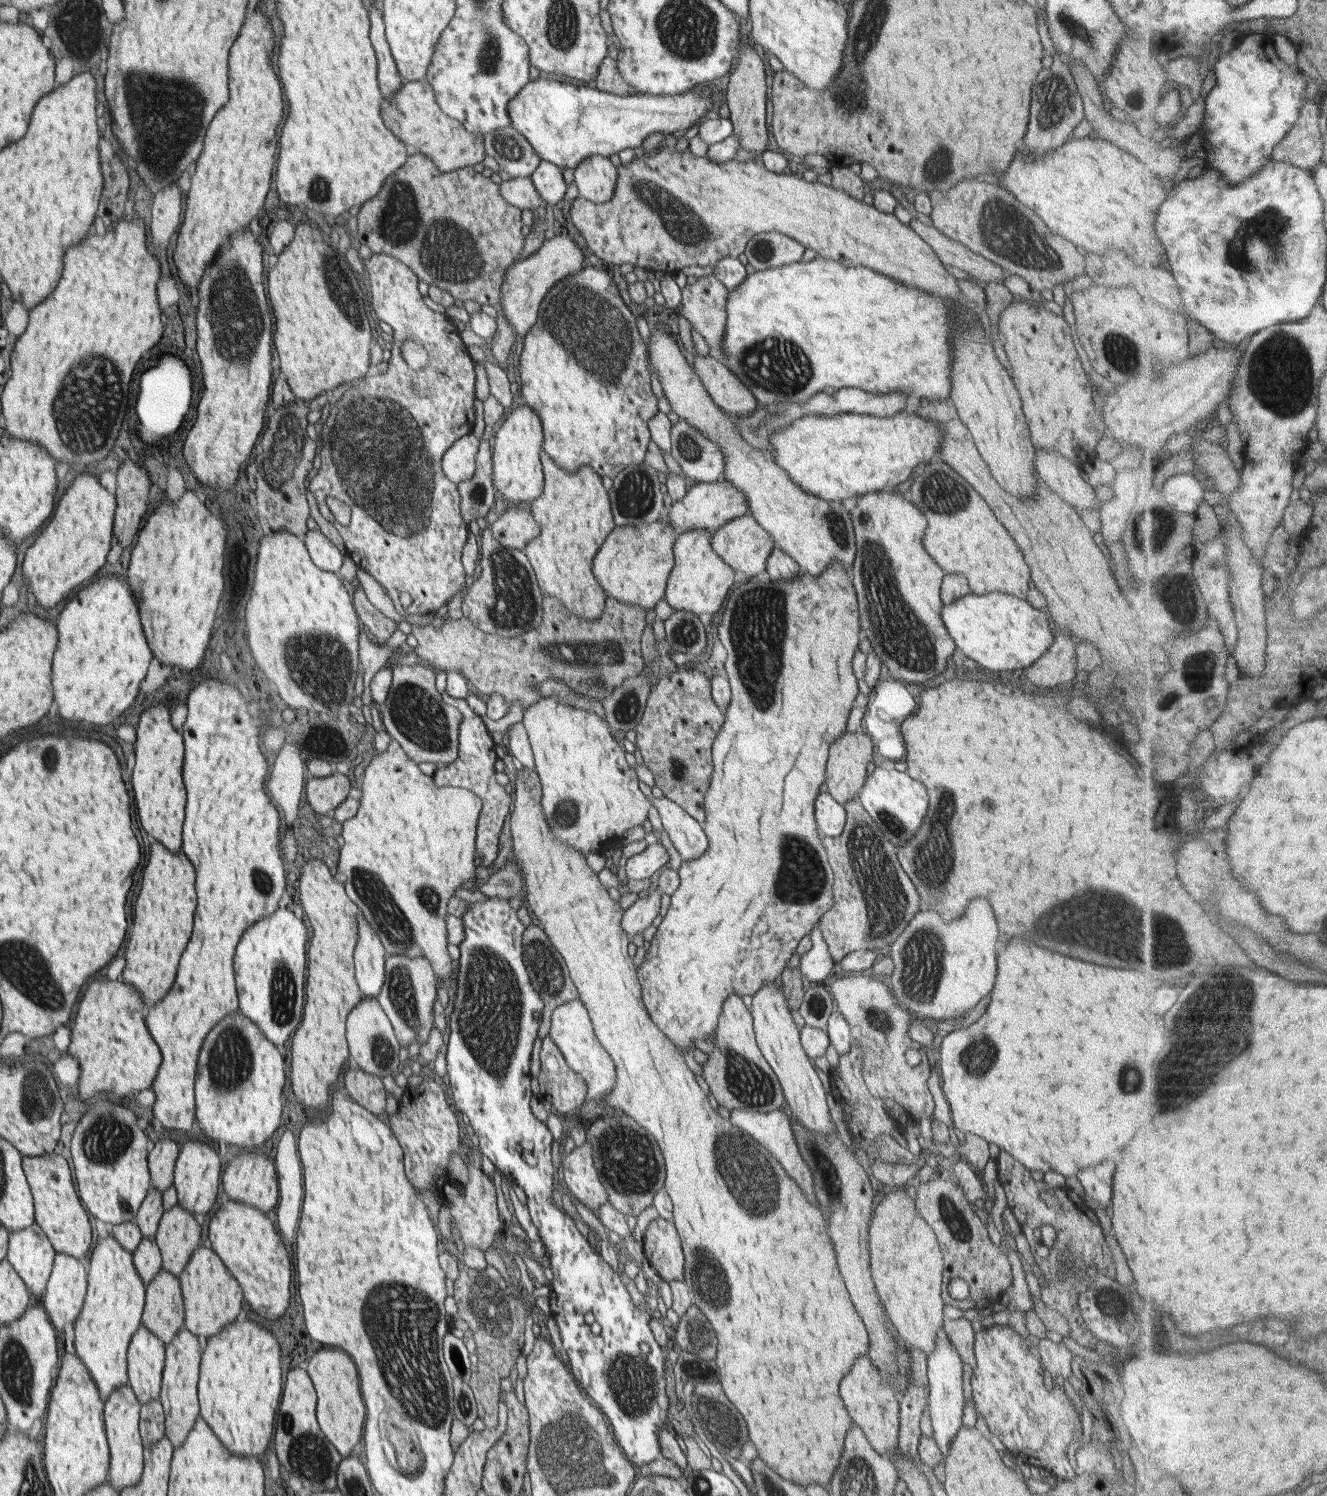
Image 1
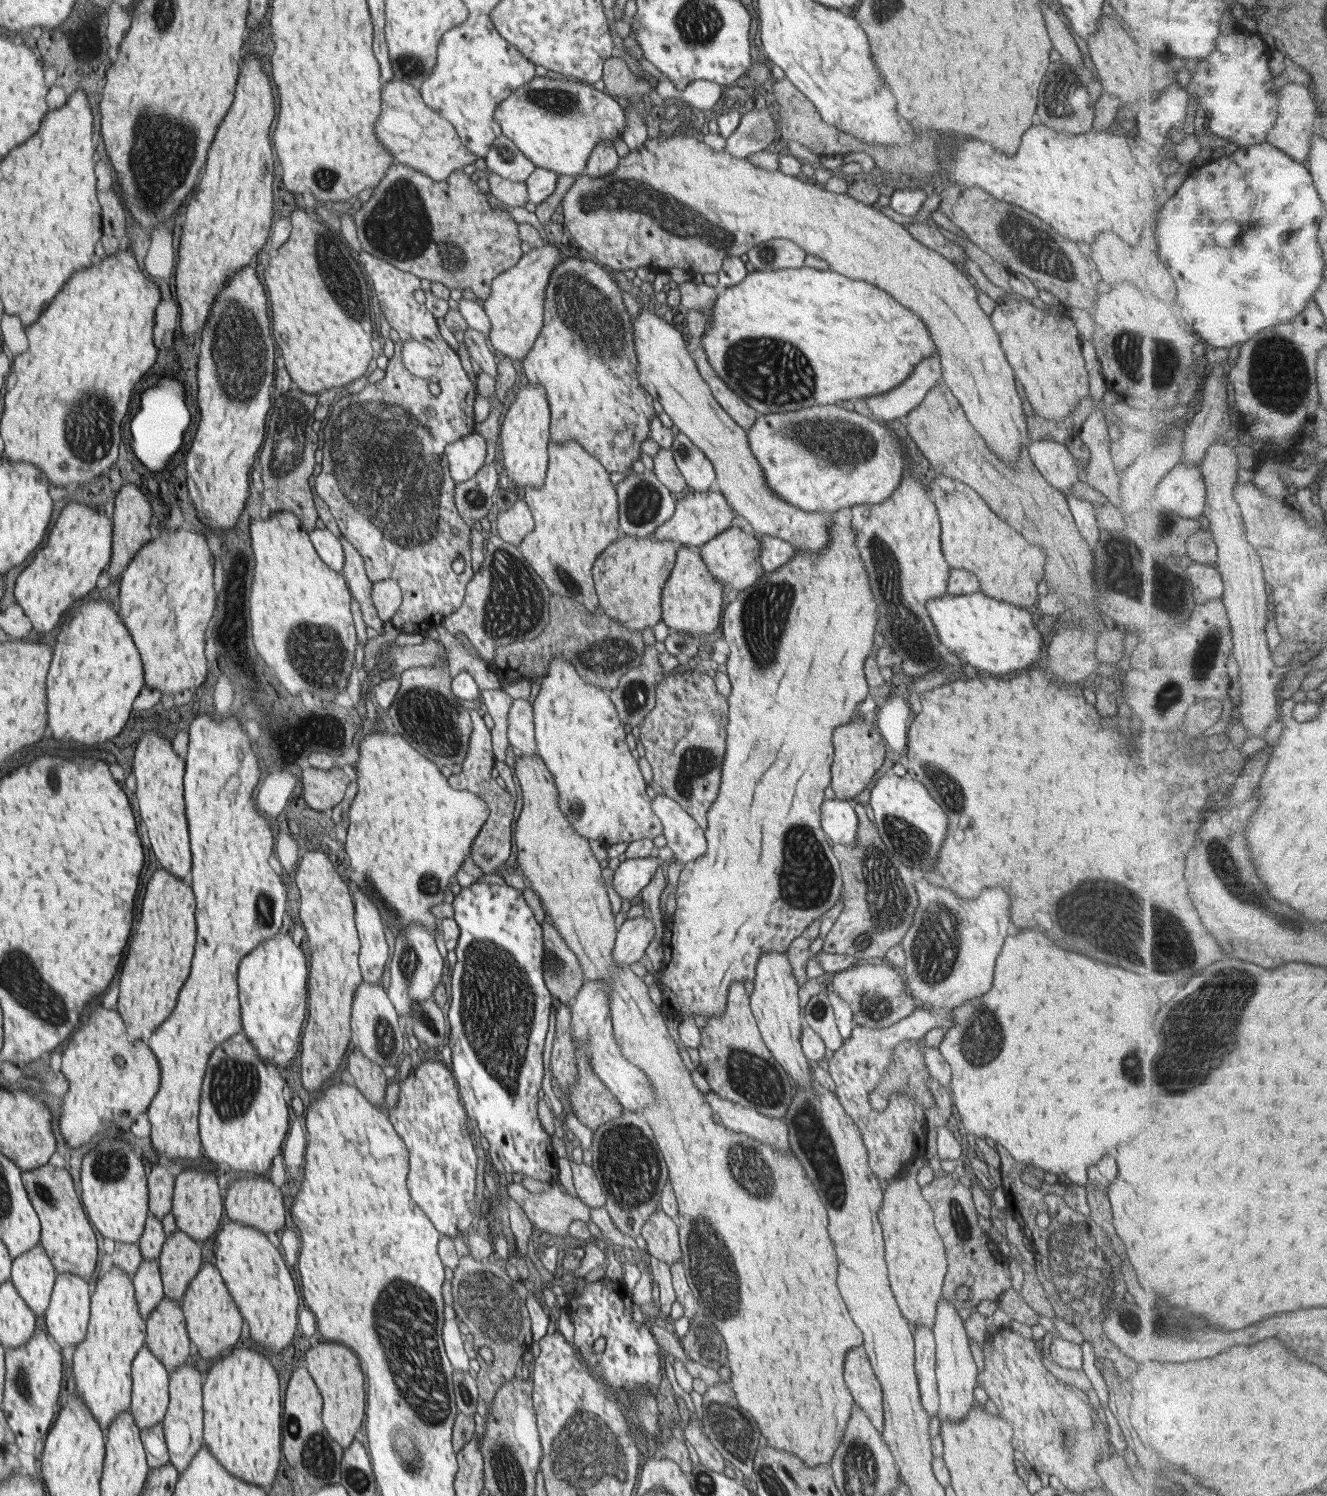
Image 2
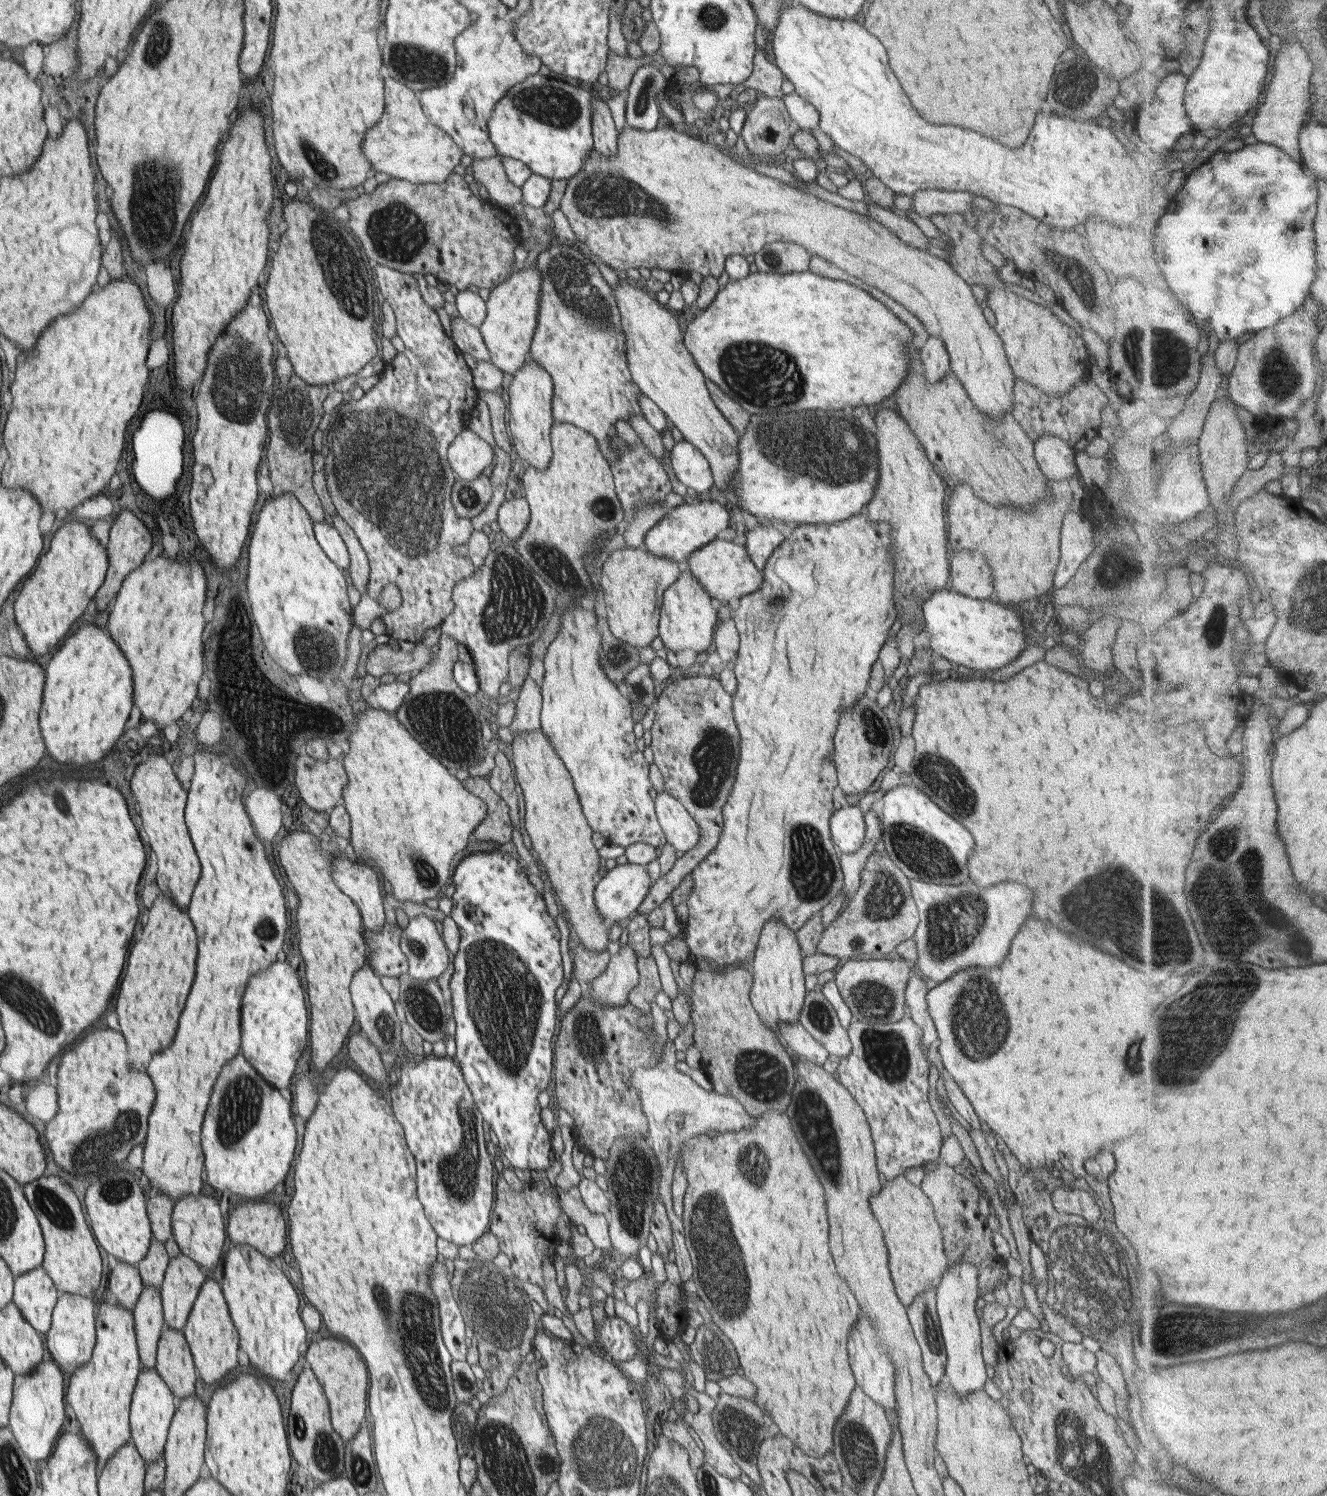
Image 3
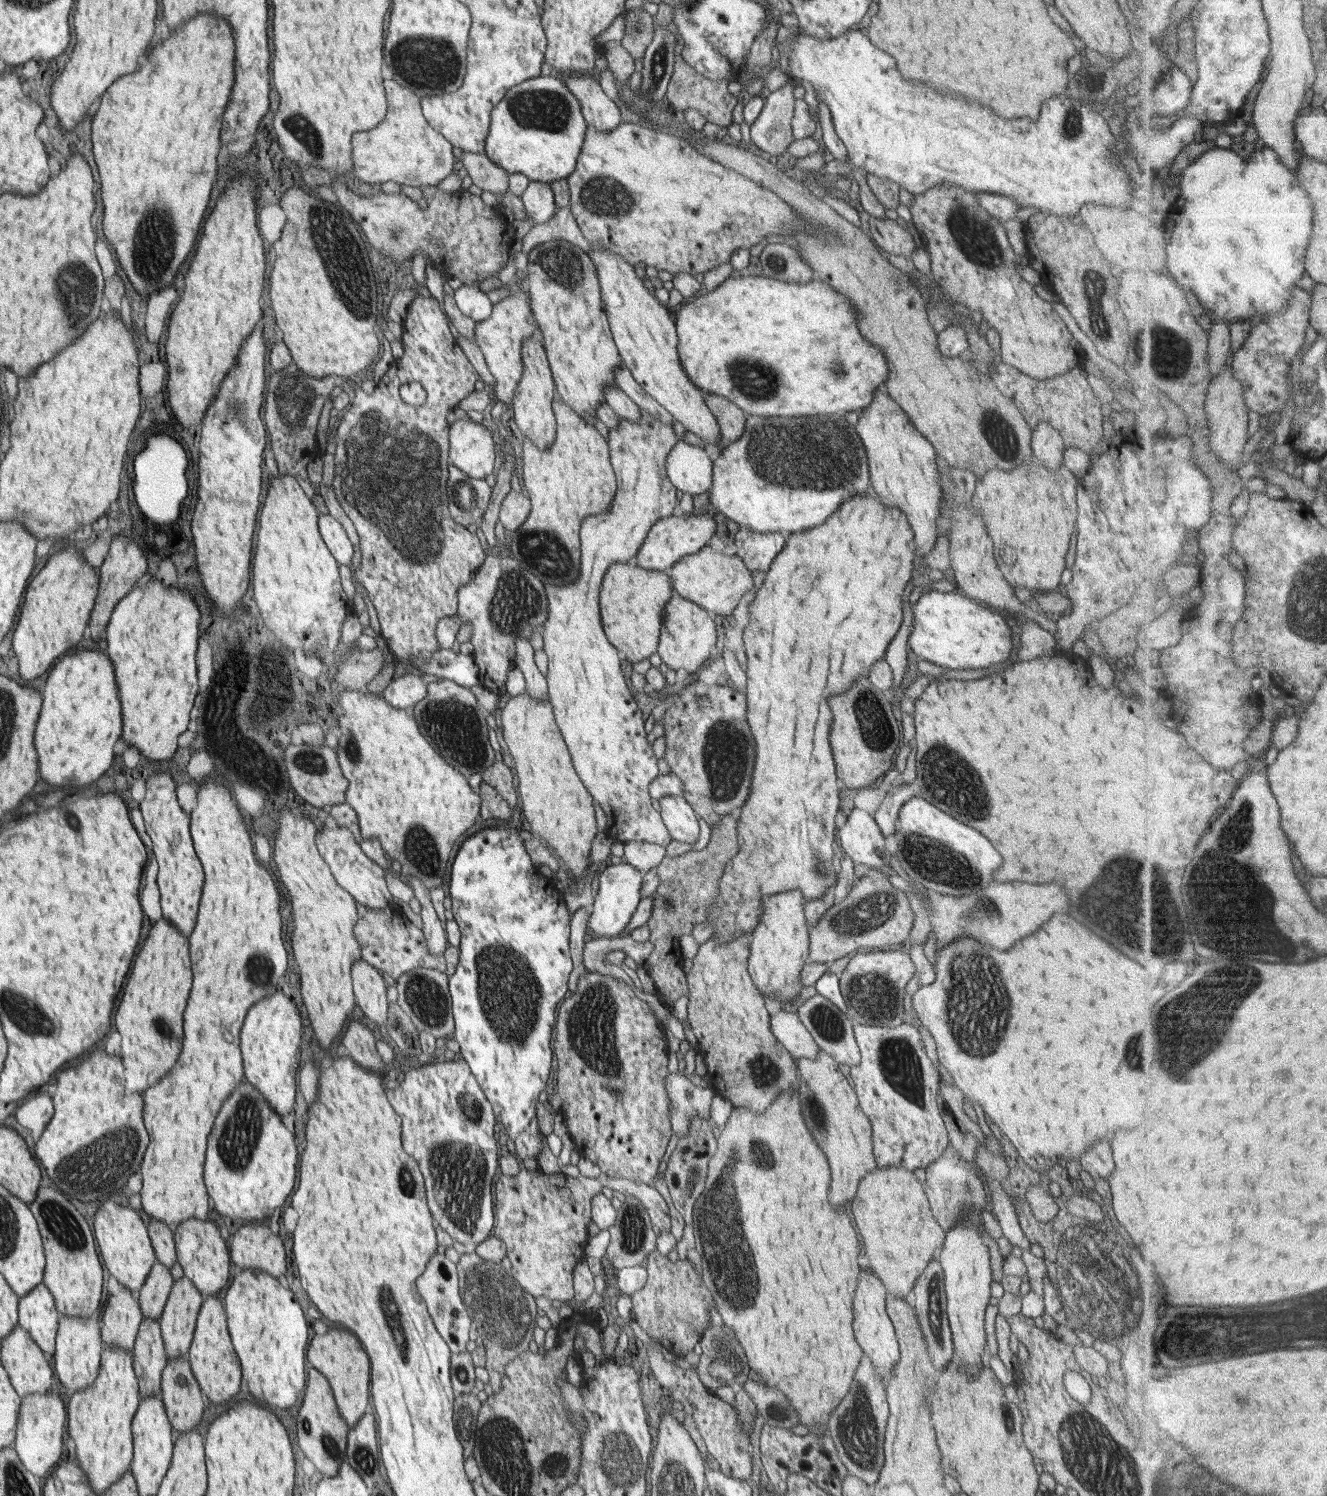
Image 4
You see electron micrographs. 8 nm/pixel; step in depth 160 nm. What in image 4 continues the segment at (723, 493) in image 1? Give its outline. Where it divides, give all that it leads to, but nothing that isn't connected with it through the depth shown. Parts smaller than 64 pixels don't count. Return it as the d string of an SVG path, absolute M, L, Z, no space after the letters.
M678 512L668 518L662 518L649 530L644 544L637 552L636 564L642 569L667 572L683 557L696 554L704 548L714 536L715 528L714 519L708 515L685 515Z

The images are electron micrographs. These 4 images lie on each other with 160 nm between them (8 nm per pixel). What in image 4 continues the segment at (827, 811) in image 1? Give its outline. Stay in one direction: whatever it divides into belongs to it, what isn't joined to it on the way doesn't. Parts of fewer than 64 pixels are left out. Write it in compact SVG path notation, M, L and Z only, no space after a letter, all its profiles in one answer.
M857 807L848 812L850 816L847 818L846 823L836 832L839 836L836 838L839 854L850 856L855 864L861 863L867 864L871 868L887 869L894 856L887 852L886 842L884 841L885 836L881 833L875 818Z

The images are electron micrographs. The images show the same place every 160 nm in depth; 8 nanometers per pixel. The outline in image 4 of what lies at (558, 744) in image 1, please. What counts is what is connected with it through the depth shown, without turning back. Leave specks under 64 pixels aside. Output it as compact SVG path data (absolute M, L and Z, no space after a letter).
M642 408L637 421L619 416L619 427L610 430L607 441L609 459L617 478L613 504L605 513L590 515L582 522L580 578L562 587L547 586L548 613L541 630L544 637L543 650L548 657L548 672L545 676L547 699L580 780L593 796L594 802L598 802L603 810L608 810L610 806L610 827L606 832L624 844L630 841L650 841L665 848L672 842L671 834L665 827L661 814L652 807L652 797L648 793L648 786L659 774L658 758L654 756L650 742L646 742L642 712L622 675L622 656L606 639L602 629L599 593L608 567L614 563L624 564L635 560L652 526L660 519L679 512L680 493L670 482L665 465L668 454L677 446L678 441L672 424L663 423Z

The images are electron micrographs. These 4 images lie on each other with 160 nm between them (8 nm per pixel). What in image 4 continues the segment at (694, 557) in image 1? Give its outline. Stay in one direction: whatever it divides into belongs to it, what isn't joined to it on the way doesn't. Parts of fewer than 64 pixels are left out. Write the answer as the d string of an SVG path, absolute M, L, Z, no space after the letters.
M676 593L670 598L664 612L657 652L669 669L677 671L684 668L690 677L696 677L700 665L704 664L707 658L712 659L715 656L717 632L714 616Z

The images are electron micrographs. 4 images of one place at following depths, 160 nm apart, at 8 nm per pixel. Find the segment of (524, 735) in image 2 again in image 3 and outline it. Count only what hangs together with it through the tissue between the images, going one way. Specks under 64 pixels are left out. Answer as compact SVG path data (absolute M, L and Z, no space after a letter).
M527 675L519 694L514 718L507 727L513 735L541 728L541 686L538 686L532 677Z

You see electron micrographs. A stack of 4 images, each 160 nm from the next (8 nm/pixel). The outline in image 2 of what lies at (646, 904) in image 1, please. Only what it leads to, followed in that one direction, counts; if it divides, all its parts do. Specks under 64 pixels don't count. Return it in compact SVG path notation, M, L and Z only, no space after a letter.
M642 916L627 918L617 931L612 951L615 964L632 965L645 954L648 943L656 936L652 920Z

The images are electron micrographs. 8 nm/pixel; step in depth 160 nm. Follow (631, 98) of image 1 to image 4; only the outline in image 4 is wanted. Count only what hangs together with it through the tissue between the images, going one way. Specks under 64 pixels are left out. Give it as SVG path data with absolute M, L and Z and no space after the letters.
M538 76L520 83L506 94L491 112L491 124L485 138L484 151L490 161L509 174L524 174L531 181L553 183L566 179L577 166L588 126L582 115L580 101L566 89L561 80L549 76Z

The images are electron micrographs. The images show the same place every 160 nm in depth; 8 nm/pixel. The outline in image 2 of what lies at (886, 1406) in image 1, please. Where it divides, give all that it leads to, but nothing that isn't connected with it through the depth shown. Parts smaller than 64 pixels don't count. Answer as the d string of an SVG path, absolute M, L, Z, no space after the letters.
M863 1345L851 1348L846 1353L844 1378L854 1397L854 1404L866 1412L872 1424L882 1434L885 1413L883 1390Z

